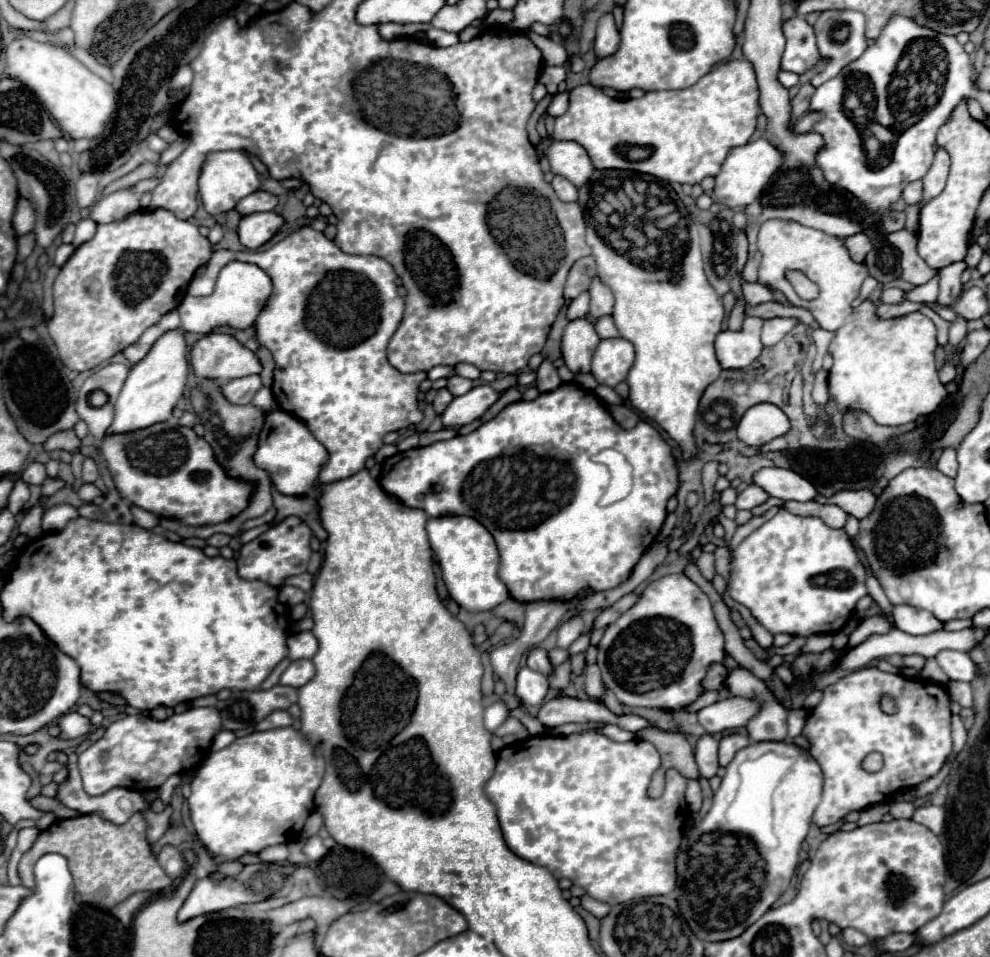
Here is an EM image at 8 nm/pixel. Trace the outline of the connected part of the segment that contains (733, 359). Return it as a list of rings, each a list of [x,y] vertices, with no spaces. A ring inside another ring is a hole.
[[[747,316],[741,330],[723,330],[717,334],[715,350],[721,368],[747,368],[761,354],[761,326],[763,318]]]

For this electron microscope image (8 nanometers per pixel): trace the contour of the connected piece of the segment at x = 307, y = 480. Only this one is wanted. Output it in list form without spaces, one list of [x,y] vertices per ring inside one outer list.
[[[277,410],[267,416],[265,428],[261,430],[255,464],[271,472],[273,484],[281,494],[305,496],[311,494],[315,490],[315,484],[319,482],[319,470],[327,464],[327,448],[315,440],[315,436],[299,418]]]

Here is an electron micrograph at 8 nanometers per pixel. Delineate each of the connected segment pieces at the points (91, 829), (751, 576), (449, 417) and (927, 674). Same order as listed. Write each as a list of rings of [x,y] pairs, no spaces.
[[[137,812],[123,826],[113,826],[97,814],[85,814],[71,820],[59,820],[51,828],[43,830],[33,848],[21,858],[19,872],[21,884],[33,888],[33,866],[47,852],[59,852],[69,860],[69,870],[75,880],[75,890],[83,902],[101,908],[113,908],[139,890],[161,892],[171,886],[171,878],[163,872],[155,860],[151,846],[145,838],[145,820]]]
[[[779,508],[779,512],[767,520],[765,524],[761,524],[753,534],[749,534],[735,550],[731,550],[729,546],[719,546],[715,550],[715,570],[717,574],[721,574],[725,580],[727,580],[727,586],[729,586],[729,594],[735,602],[747,606],[753,616],[771,632],[771,634],[779,634],[779,632],[785,632],[785,634],[791,634],[791,636],[813,636],[813,634],[837,634],[845,622],[853,616],[853,610],[855,610],[855,604],[859,598],[863,598],[867,594],[867,588],[865,588],[865,566],[861,564],[857,552],[855,552],[855,546],[851,542],[851,538],[847,536],[847,532],[843,528],[835,530],[835,528],[829,528],[823,520],[819,518],[805,518],[805,516],[795,516],[791,512],[787,512],[785,508]]]
[[[487,384],[475,386],[467,394],[453,398],[453,402],[441,414],[443,426],[459,428],[463,424],[471,424],[473,420],[481,418],[487,412],[487,408],[497,402],[497,398],[499,398],[499,392],[493,390],[491,386]]]
[[[927,658],[927,660],[925,660],[925,666],[923,666],[923,670],[921,670],[921,678],[927,680],[927,682],[941,684],[941,686],[945,686],[945,684],[949,682],[947,674],[939,668],[939,664],[935,662],[935,658]]]

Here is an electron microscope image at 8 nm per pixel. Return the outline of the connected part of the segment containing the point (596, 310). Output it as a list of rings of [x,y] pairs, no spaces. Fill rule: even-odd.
[[[593,278],[589,294],[591,294],[591,310],[589,310],[591,318],[601,318],[613,312],[613,294],[599,278]]]

